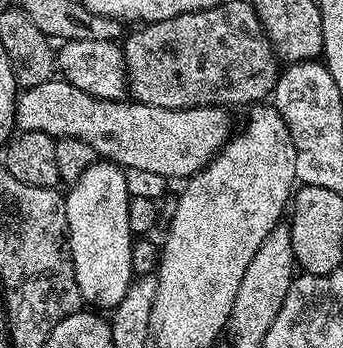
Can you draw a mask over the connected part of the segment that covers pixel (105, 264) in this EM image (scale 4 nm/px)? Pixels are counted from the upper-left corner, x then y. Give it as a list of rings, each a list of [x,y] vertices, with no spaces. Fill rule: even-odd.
[[[94,161],[83,177],[72,183],[65,195],[69,226],[67,242],[79,293],[90,308],[105,313],[112,312],[119,301],[123,301],[135,278],[131,269],[135,236],[127,225],[127,205],[131,196],[125,177],[126,172],[116,163]]]

